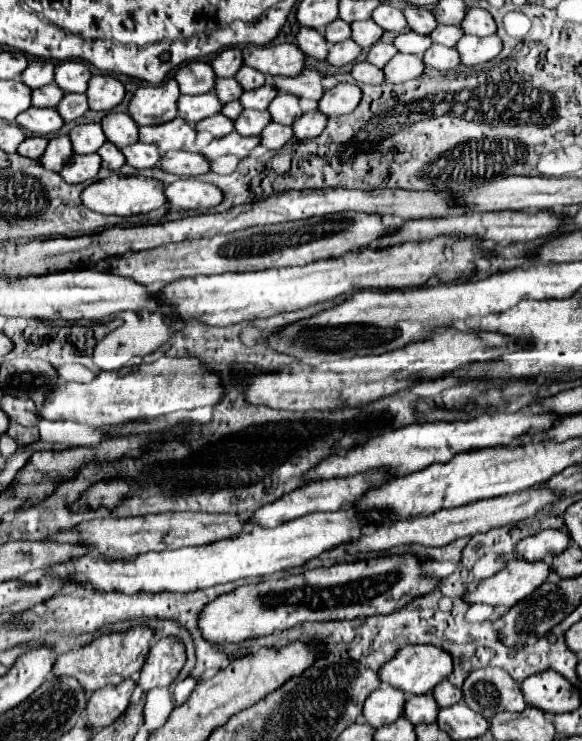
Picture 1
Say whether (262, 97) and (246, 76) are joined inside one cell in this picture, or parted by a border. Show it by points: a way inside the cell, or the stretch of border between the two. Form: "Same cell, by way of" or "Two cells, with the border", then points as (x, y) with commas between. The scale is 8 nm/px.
Two cells, with the border (244, 91), (260, 88), (261, 86), (263, 86), (263, 84), (266, 84), (270, 79)

